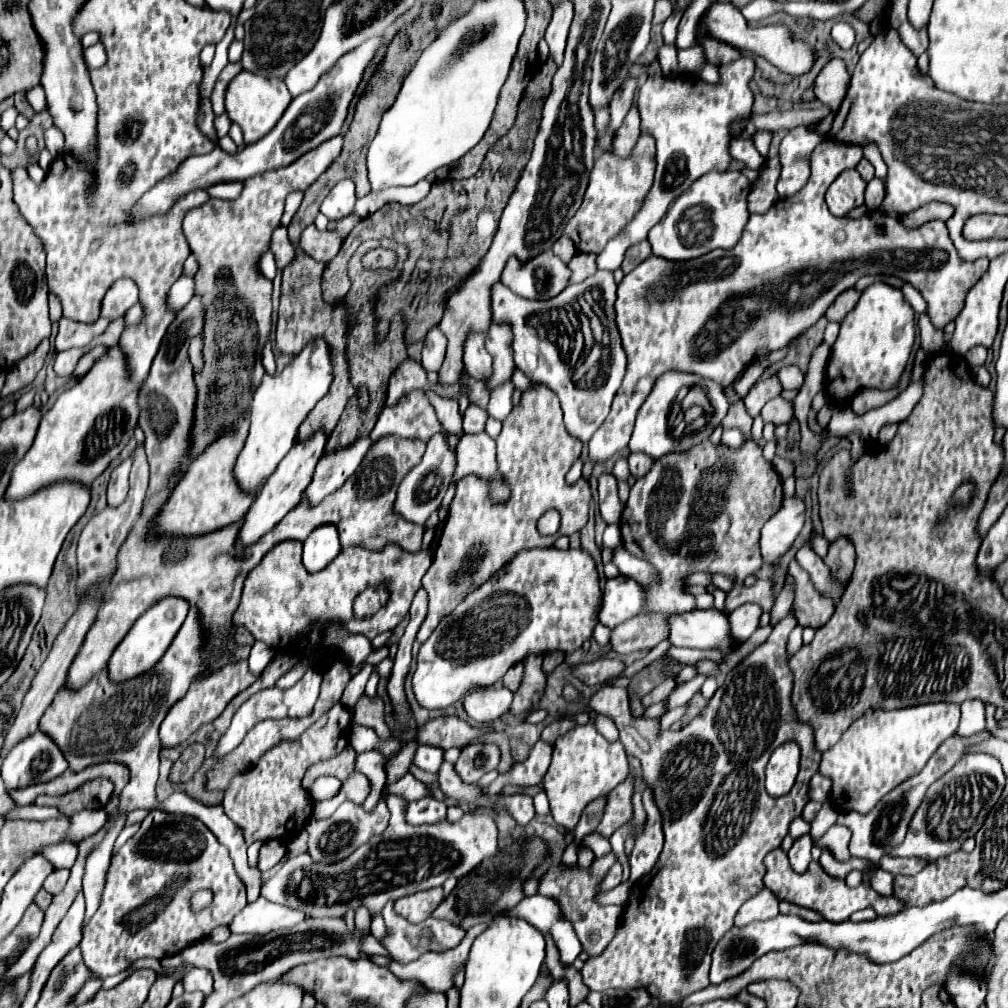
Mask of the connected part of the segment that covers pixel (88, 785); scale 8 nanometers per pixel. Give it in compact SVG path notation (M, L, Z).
M95 778L85 782L73 792L63 796L39 796L35 800L37 806L57 806L67 816L85 810L85 808L103 808L113 794L113 782L109 778Z

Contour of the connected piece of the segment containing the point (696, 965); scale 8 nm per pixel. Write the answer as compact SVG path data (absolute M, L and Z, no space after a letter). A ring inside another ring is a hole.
M789 612L773 628L767 642L753 650L735 670L727 674L703 712L681 730L659 732L659 728L655 728L655 720L635 718L629 708L627 688L603 686L597 694L593 694L591 708L597 714L593 720L595 728L611 742L619 740L621 734L627 754L641 760L643 782L651 788L663 818L665 846L655 868L633 884L615 938L599 956L589 956L583 964L583 982L591 990L649 986L649 990L653 990L663 1004L679 1004L679 1000L709 984L713 948L733 926L733 918L741 904L763 890L763 858L773 848L779 848L789 822L797 818L809 802L807 784L817 772L821 760L821 752L813 742L811 726L795 718L795 710L789 700L793 680L787 666L785 646L795 624L797 620L793 612ZM789 740L797 742L801 748L801 772L789 794L773 798L765 790L765 766L773 748Z

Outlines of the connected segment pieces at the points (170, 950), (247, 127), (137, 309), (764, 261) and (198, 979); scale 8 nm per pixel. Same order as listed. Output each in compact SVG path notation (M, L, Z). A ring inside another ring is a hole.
M153 808L149 810L147 818L141 822L141 828L137 830L137 834L129 838L127 844L111 860L101 906L83 929L83 938L80 943L83 961L89 966L91 972L105 978L105 976L123 972L129 962L135 962L145 956L161 960L165 956L179 954L189 942L203 936L207 938L215 926L221 926L221 924L229 926L229 922L245 906L247 906L245 884L235 874L233 862L229 858L229 850L213 836L213 832L197 818L175 816L175 814ZM201 888L211 888L215 898L211 906L195 914L189 908L189 898Z
M243 70L241 74L237 74L231 80L231 84L227 88L227 96L225 96L227 114L235 124L241 126L247 144L253 144L253 142L261 140L265 134L269 134L273 130L273 126L285 114L285 108L289 106L289 102L291 102L291 92L287 90L285 82L281 78L257 76L247 70Z
M137 302L137 304L131 306L131 308L127 310L127 314L123 316L123 318L125 318L125 326L137 326L133 320L141 322L143 316L145 316L145 308L143 308L143 304Z
M823 140L811 154L809 182L795 196L779 200L765 214L750 214L749 222L735 248L713 250L701 258L685 262L671 262L651 254L635 270L623 276L623 280L617 284L615 322L621 334L623 350L627 354L627 372L619 392L613 398L611 414L589 442L589 458L595 464L609 460L629 444L635 416L661 374L675 368L679 372L691 372L701 378L709 378L727 388L751 364L755 352L761 346L769 346L773 352L783 348L787 342L811 328L825 314L829 302L833 302L833 298L843 290L853 288L853 284L865 274L895 274L901 280L911 282L927 302L928 315L935 328L943 329L947 322L955 320L955 314L961 310L965 290L981 278L989 266L989 260L965 262L959 258L941 220L931 220L919 228L907 230L901 226L899 218L885 216L878 210L857 220L833 216L827 210L825 192L843 170L857 166L857 156L863 156L859 146ZM725 258L733 258L733 268L729 268L729 272L719 268ZM745 298L759 300L759 306L767 308L719 308L729 302L741 306Z
M193 968L187 974L183 974L181 978L185 984L185 990L189 990L189 992L193 992L193 990L199 990L203 994L213 992L213 976L205 968Z

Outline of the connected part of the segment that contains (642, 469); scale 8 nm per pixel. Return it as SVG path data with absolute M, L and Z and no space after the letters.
M631 454L627 460L629 460L631 476L635 476L635 478L645 476L649 472L649 466L653 464L653 458L649 458L647 454Z

